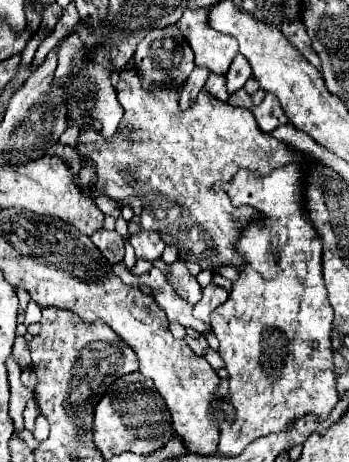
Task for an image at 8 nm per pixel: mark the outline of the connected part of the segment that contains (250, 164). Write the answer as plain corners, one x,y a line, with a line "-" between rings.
132,63
124,67
118,83
116,83
118,101
124,107
124,117
118,125
118,131
110,139
100,139
98,135
90,141
90,131
80,133
78,153
88,157
96,165
96,183
92,189
98,189
118,205
132,207
134,215
140,217
140,225
146,231
156,231
166,245
178,249
180,257
184,259
198,259
204,269
212,273
218,271
220,265
242,265
242,257
236,251
236,241
240,239
244,227
264,223
264,217
254,211
254,207
234,207
230,195
226,193
224,185
234,179
238,169
246,169
256,177
268,175
276,167
284,167
294,163
296,149
288,147
286,143
274,139
272,135
264,133
250,109
232,107
228,103
218,101
208,91
200,91
196,101
182,111
178,107
178,91
164,89
158,95
150,95
142,91
140,79

